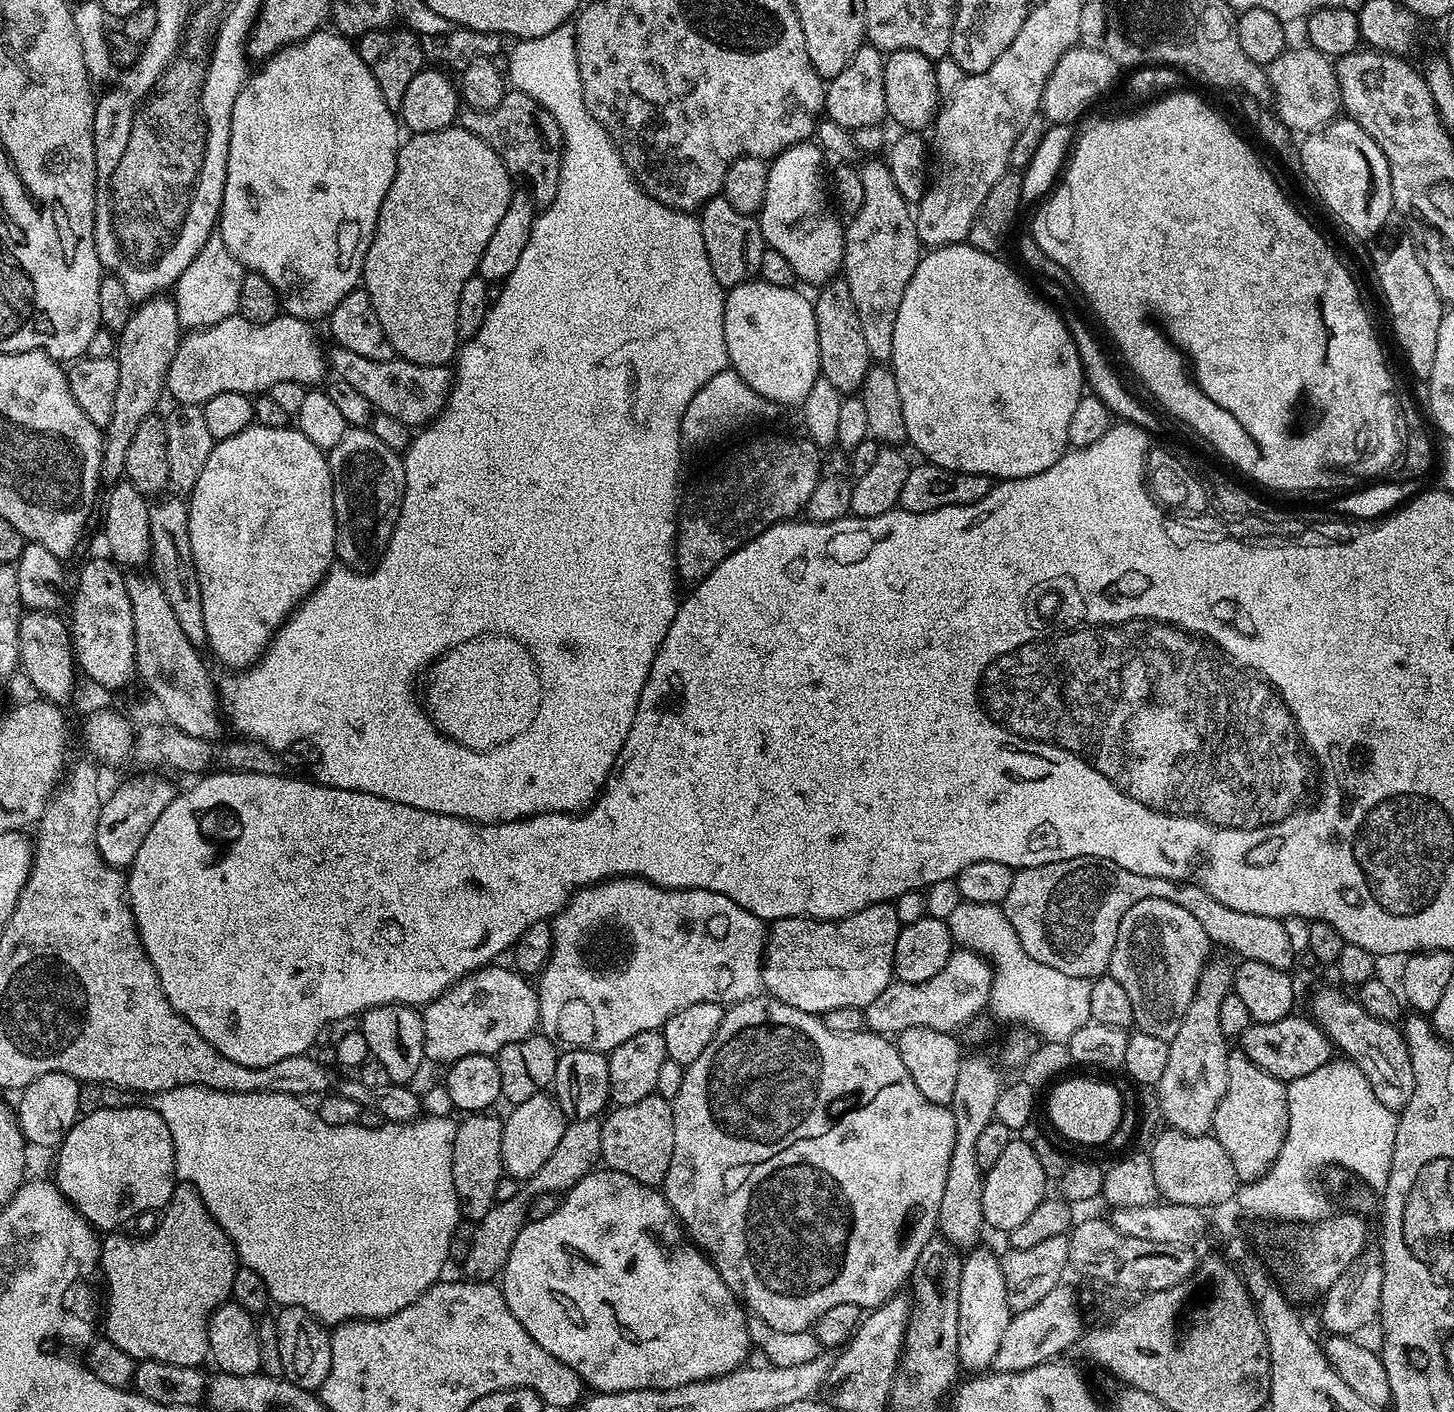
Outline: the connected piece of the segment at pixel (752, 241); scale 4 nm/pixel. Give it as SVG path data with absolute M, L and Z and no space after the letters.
M721 194L704 203L704 207L699 209L698 219L705 239L706 258L723 289L745 284L759 273L766 245L760 221L755 215L747 216L734 210L734 206L730 206Z

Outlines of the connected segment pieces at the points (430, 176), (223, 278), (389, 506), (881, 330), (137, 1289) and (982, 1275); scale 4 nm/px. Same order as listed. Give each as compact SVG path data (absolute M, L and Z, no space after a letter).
M459 126L434 130L432 133L415 133L409 135L401 143L394 156L396 173L390 182L390 190L383 199L376 223L376 233L368 247L368 253L364 259L364 275L362 277L363 291L368 293L370 302L374 306L374 314L378 314L378 322L382 330L386 330L386 338L390 338L390 346L393 353L401 360L409 360L415 364L426 366L448 366L453 363L454 357L460 344L458 332L458 298L462 294L462 286L472 276L477 275L482 258L482 250L486 250L486 242L490 242L490 234L498 230L498 222L502 222L502 214L506 214L506 206L510 206L514 195L512 189L513 177L508 170L507 163L499 157L499 154L489 146L478 134Z
M208 236L205 242L208 248L202 246L198 254L194 254L196 264L190 262L192 268L186 266L186 270L182 270L182 274L176 279L174 299L181 329L208 328L212 324L222 322L228 316L237 315L239 291L242 290L246 269L244 265L236 268L239 264L238 258L234 258L229 249L224 252L227 246L225 241L220 244L221 240L222 237L214 240Z
M368 428L349 429L342 442L329 451L328 469L332 474L334 514L336 515L336 554L341 565L357 570L368 570L383 556L394 534L394 526L404 505L405 468L401 455L383 444Z
M880 158L865 160L868 161L858 168L865 190L864 204L844 228L842 272L858 310L858 322L862 322L862 338L866 338L869 357L876 362L888 362L892 358L898 306L902 306L906 286L920 265L922 245L916 236L913 209L899 193L887 163Z
M183 1182L177 1183L175 1190L172 1191L170 1202L159 1213L160 1221L156 1224L156 1229L149 1236L144 1236L141 1240L131 1240L128 1236L120 1236L124 1234L108 1234L103 1237L100 1245L100 1258L103 1263L110 1263L114 1266L114 1278L112 1284L108 1284L104 1288L104 1298L102 1294L102 1312L108 1316L112 1316L114 1322L114 1336L110 1344L117 1347L118 1350L124 1350L126 1354L130 1354L133 1360L139 1362L142 1360L157 1360L158 1362L170 1362L174 1366L182 1366L183 1364L199 1365L202 1358L208 1356L208 1323L214 1314L214 1310L219 1308L231 1297L232 1287L234 1286L234 1274L238 1267L238 1257L236 1247L232 1245L231 1238L222 1230L222 1226L218 1226L218 1222L206 1210L206 1206L202 1202L202 1198L198 1194L198 1190L192 1184Z
M984 1246L971 1249L963 1259L959 1280L960 1349L959 1363L963 1369L980 1372L989 1369L997 1356L1002 1336L1012 1317L1001 1259Z

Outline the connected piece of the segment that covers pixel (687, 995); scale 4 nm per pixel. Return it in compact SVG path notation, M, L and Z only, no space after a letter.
M622 876L606 880L598 884L589 884L580 889L561 912L556 913L551 921L552 952L547 963L542 968L539 977L538 995L540 998L540 1023L543 1035L552 1040L574 1048L591 1048L593 1052L608 1054L612 1049L621 1046L628 1038L642 1031L663 1029L665 1022L677 1011L692 1003L715 1001L719 992L728 992L736 984L736 971L744 964L744 993L745 997L755 996L762 988L762 969L764 967L764 945L766 943L766 924L754 914L750 914L738 902L726 898L717 892L701 888L660 888L649 880L634 876Z

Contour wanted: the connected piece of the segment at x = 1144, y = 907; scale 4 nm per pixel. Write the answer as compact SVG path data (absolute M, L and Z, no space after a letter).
M1160 898L1143 899L1140 902L1136 902L1134 906L1122 916L1122 920L1119 922L1118 938L1115 940L1115 949L1111 954L1108 974L1114 977L1116 982L1120 983L1126 989L1126 992L1128 992L1130 1003L1132 1003L1133 1018L1137 1031L1148 1036L1160 1038L1160 1040L1166 1042L1170 1042L1174 1038L1174 1035L1178 1034L1178 1028L1181 1026L1181 1022L1184 1021L1185 1012L1189 1008L1189 1002L1192 1001L1193 995L1196 993L1201 970L1211 957L1212 953L1210 953L1210 950L1212 950L1211 940L1205 930L1202 929L1202 926L1199 925L1198 918L1195 918L1194 914L1190 914L1190 912L1183 909L1182 906L1175 905L1174 902Z

